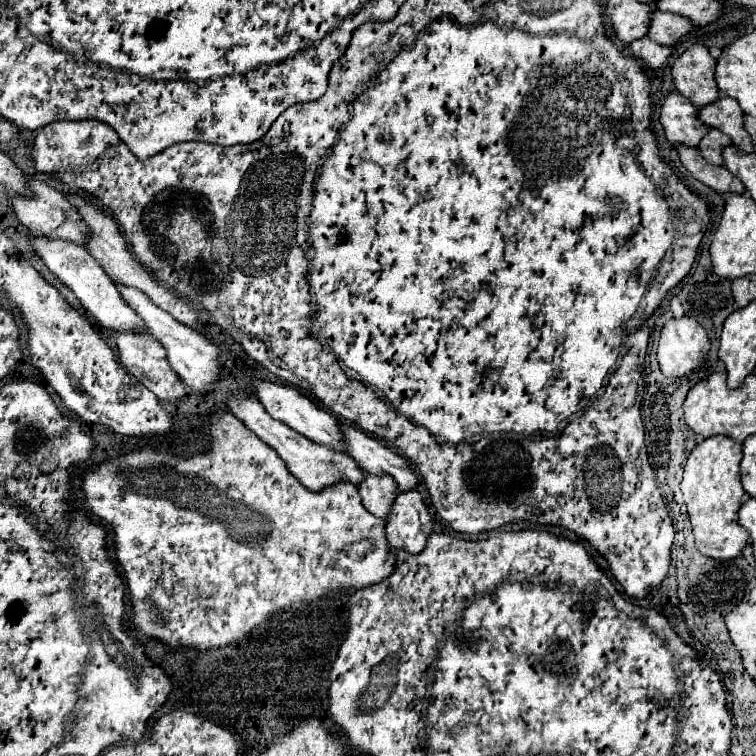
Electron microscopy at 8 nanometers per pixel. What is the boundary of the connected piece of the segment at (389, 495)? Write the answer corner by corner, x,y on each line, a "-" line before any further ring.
364,471
364,485
360,485
358,493
370,513
386,519
396,497
396,481
392,481
392,477
388,475
370,475
368,471

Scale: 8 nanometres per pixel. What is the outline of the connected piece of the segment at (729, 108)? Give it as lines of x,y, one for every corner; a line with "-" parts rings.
720,97
712,105
704,105
704,109
696,111
696,117
704,121
708,127
720,129
724,135
732,137
732,145
744,149
744,153
752,153
752,141
742,125
742,109
732,97

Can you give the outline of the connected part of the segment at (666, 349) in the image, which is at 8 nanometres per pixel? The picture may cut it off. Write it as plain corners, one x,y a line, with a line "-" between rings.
672,317
660,329
658,363
666,377
684,377
700,367
710,349
704,327
692,317

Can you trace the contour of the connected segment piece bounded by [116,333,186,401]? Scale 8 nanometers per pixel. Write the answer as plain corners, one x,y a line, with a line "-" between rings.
116,333
116,347
118,347
118,357
124,369
134,375
140,383
144,383
160,401
178,401
184,397
186,389
178,377
176,371
166,361
166,351
164,347
148,333

